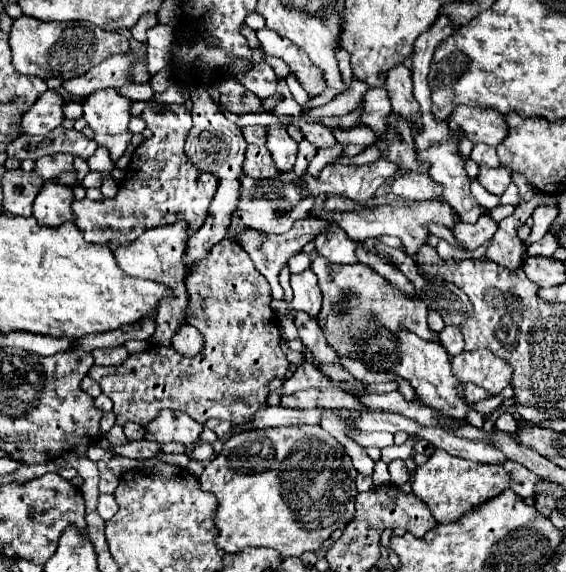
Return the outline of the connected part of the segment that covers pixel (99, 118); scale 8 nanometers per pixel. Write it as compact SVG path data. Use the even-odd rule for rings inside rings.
M97 90L83 102L83 118L93 130L97 146L109 150L113 162L117 162L131 144L133 132L129 130L131 100L119 96L115 90Z

